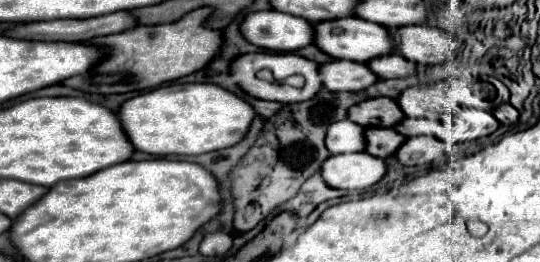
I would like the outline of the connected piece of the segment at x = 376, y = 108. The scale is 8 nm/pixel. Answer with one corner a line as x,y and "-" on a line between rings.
369,98
349,108
349,120
353,120
355,124
357,122
389,122
389,124
359,124
363,128
369,128
369,126
393,128
403,120
403,112
393,98

